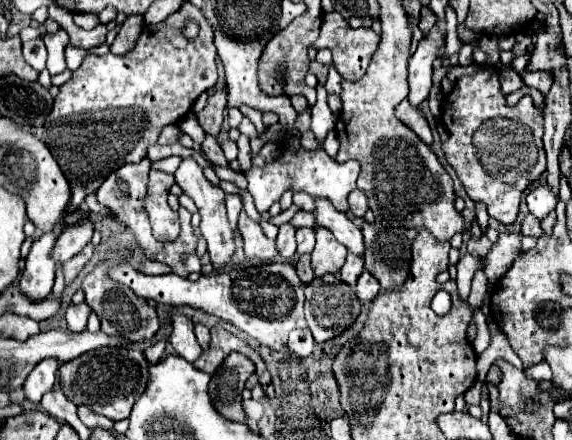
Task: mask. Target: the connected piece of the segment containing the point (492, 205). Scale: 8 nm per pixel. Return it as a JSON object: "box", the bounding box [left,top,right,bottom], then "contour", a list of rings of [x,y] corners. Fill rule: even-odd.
{"box":[441,66,545,224],"contour":[[[483,66],[477,74],[461,76],[451,94],[443,100],[441,106],[441,122],[445,124],[449,138],[443,144],[443,152],[447,162],[457,172],[465,192],[473,202],[483,202],[491,218],[501,224],[513,224],[519,212],[521,194],[527,190],[531,182],[535,182],[545,172],[545,150],[543,150],[543,112],[533,104],[529,96],[521,98],[515,108],[505,106],[505,96],[499,84],[499,70],[495,66]]]}

